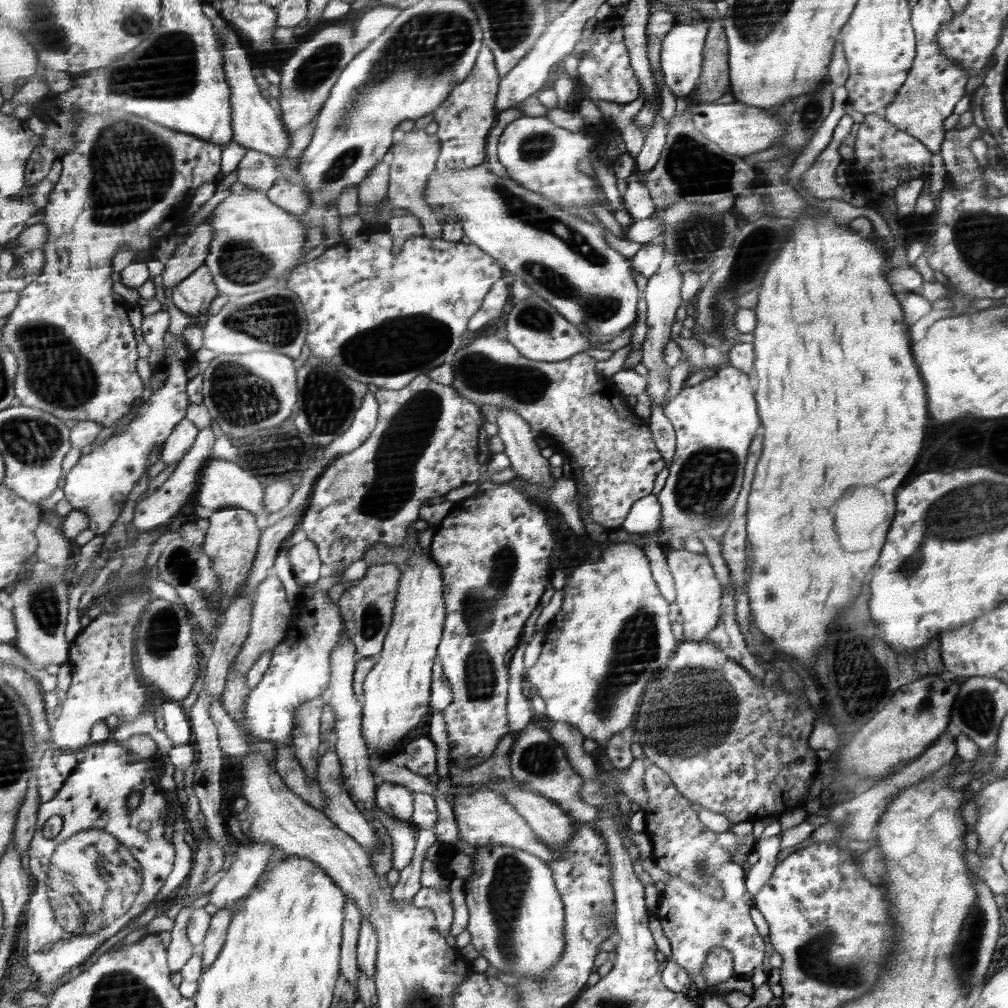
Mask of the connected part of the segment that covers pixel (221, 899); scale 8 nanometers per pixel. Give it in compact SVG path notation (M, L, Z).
M268 841L237 844L230 870L222 877L210 893L210 903L222 906L232 905L235 900L246 896L258 877L264 872L270 856L274 852L274 844Z

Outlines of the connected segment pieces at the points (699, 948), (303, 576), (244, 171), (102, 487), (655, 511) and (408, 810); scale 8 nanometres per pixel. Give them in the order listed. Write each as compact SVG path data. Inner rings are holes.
M732 860L714 869L714 876L718 878L718 884L724 890L724 898L720 900L702 893L692 883L678 877L670 877L668 883L665 884L664 893L659 898L654 913L663 928L664 936L671 944L670 959L686 970L693 981L693 986L698 991L704 991L707 988L702 977L702 968L708 950L714 946L730 951L735 975L750 977L754 990L768 982L768 974L763 968L766 945L764 937L758 933L750 917L750 909L754 906L754 900L753 895L748 893L744 885L746 871L747 867Z
M305 539L289 550L289 562L299 585L313 586L320 578L321 558L317 544Z
M248 150L237 168L238 182L250 189L267 192L277 181L277 162L269 153Z
M176 358L172 362L170 369L168 383L160 391L154 392L148 401L139 404L135 412L135 418L128 424L128 427L121 433L112 434L112 437L106 443L99 445L87 455L82 456L73 469L66 474L66 478L64 478L62 489L66 498L75 510L80 510L91 517L90 530L94 530L98 534L106 536L108 531L116 524L116 520L122 516L126 502L130 500L130 494L132 494L134 486L138 486L138 482L146 476L156 446L164 446L169 441L174 430L177 429L178 424L188 416L191 406L190 396L188 396L188 382L191 379L186 376L188 374L188 366L184 363L184 360Z
M650 494L632 504L622 528L628 533L639 533L640 536L650 538L653 533L660 530L661 519L660 501L657 496Z
M382 783L376 788L375 801L386 815L394 819L408 821L413 815L414 792L402 785Z

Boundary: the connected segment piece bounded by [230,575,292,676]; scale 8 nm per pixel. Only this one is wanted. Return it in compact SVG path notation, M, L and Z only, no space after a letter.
M268 575L255 591L252 617L250 620L251 628L242 648L235 656L230 674L234 674L234 676L246 674L262 652L273 650L275 646L280 644L285 637L285 634L288 632L289 623L291 622L291 612L292 608L288 602L282 581L280 581L276 575Z

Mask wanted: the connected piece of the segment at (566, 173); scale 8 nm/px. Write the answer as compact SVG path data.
M522 114L504 128L498 140L498 158L507 170L508 178L520 183L538 194L546 194L546 198L554 198L564 211L580 216L579 210L590 210L591 205L600 203L599 188L592 177L578 172L579 160L582 154L588 156L596 143L596 138L582 134L580 130L570 131L556 126L549 117L527 116Z

